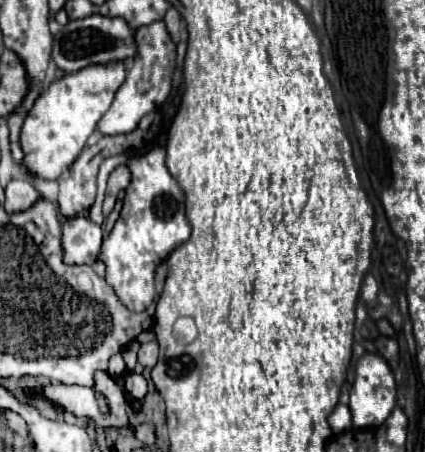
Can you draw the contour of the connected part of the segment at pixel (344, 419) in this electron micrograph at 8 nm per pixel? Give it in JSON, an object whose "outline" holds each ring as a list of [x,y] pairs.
{"outline":[[[339,403],[335,407],[335,411],[331,413],[331,417],[328,418],[328,422],[333,433],[341,433],[341,431],[351,429],[351,411],[349,411],[349,407]]]}

